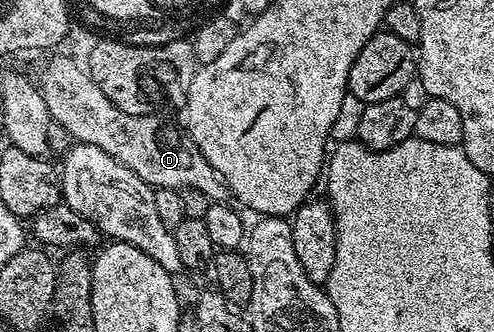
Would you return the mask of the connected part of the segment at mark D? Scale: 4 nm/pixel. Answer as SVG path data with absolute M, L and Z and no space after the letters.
M54 55L43 65L42 76L37 77L36 83L51 120L64 125L71 140L96 145L155 189L196 189L215 203L224 203L231 198L226 182L215 173L212 165L208 165L190 135L177 135L168 124L161 123L154 113L124 113L124 109L112 105L112 101L108 101L108 97L100 93L100 85L96 85L83 64L81 67L76 60L69 59L66 55Z

